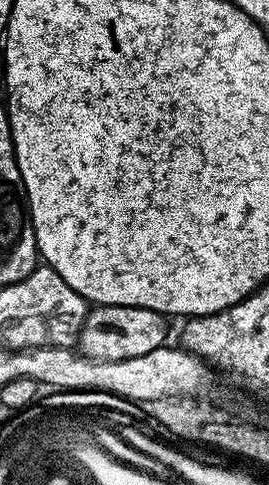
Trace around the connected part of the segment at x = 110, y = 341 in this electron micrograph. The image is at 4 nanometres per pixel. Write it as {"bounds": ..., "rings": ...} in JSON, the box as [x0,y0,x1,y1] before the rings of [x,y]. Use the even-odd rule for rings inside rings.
{"bounds":[77,304,168,362],"rings":[[[101,304],[88,311],[83,329],[79,331],[77,348],[82,355],[94,360],[121,362],[125,358],[141,358],[141,354],[149,354],[149,350],[157,350],[168,343],[167,324],[168,317],[157,310]]]}

